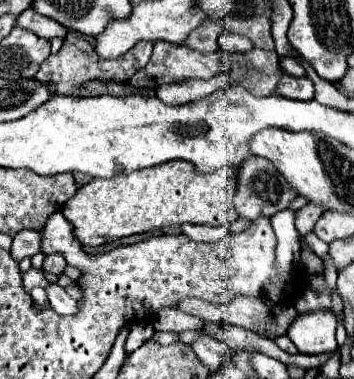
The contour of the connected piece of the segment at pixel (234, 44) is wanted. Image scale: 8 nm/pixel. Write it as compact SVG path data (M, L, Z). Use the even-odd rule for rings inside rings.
M224 31L220 35L218 43L220 43L220 49L224 49L228 53L248 53L254 47L248 37L238 35L238 33L232 33L232 31Z

